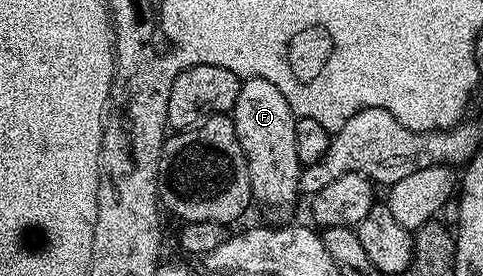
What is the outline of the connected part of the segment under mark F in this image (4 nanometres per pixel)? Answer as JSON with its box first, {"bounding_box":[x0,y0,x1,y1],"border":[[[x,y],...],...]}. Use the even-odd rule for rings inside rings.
{"bounding_box":[232,76,303,208],"border":[[[251,76],[241,81],[239,98],[235,98],[232,113],[235,134],[245,151],[245,161],[249,171],[249,181],[253,191],[253,200],[256,203],[266,204],[269,208],[285,208],[293,204],[301,192],[301,170],[303,165],[299,162],[299,154],[295,154],[295,126],[298,117],[293,115],[291,106],[278,88],[267,78]]]}

